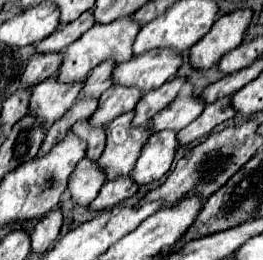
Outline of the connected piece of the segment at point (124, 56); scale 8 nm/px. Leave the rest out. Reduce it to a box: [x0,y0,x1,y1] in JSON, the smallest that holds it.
[56,17,140,83]

